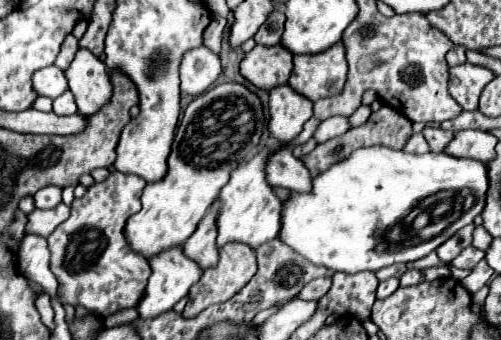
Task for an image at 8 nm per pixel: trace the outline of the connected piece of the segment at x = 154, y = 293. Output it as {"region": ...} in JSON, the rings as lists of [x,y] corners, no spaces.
{"region":[[[174,246],[168,248],[166,252],[160,252],[158,256],[150,258],[150,266],[152,266],[152,276],[148,280],[148,288],[146,294],[138,306],[140,318],[152,318],[152,316],[160,316],[162,312],[170,310],[180,298],[184,298],[190,290],[190,286],[194,282],[198,282],[198,278],[202,276],[202,268],[196,260],[188,258],[182,250],[182,246]]]}

